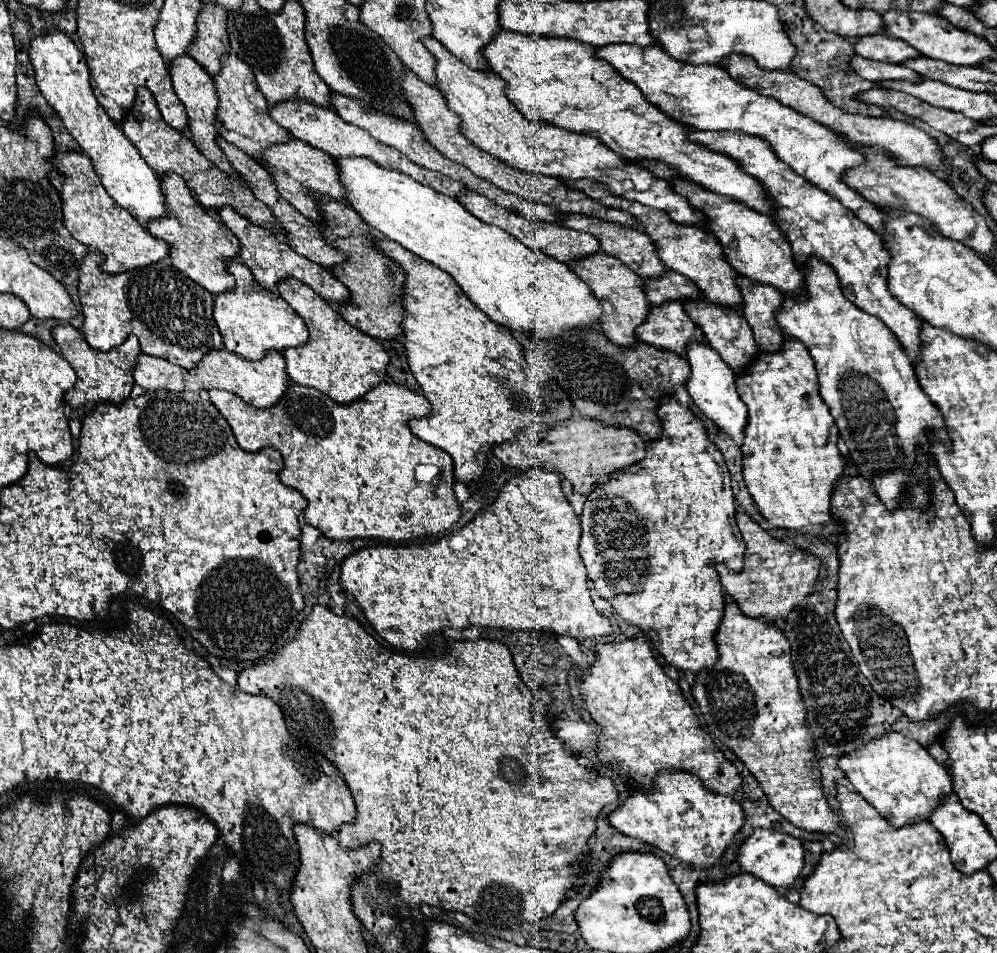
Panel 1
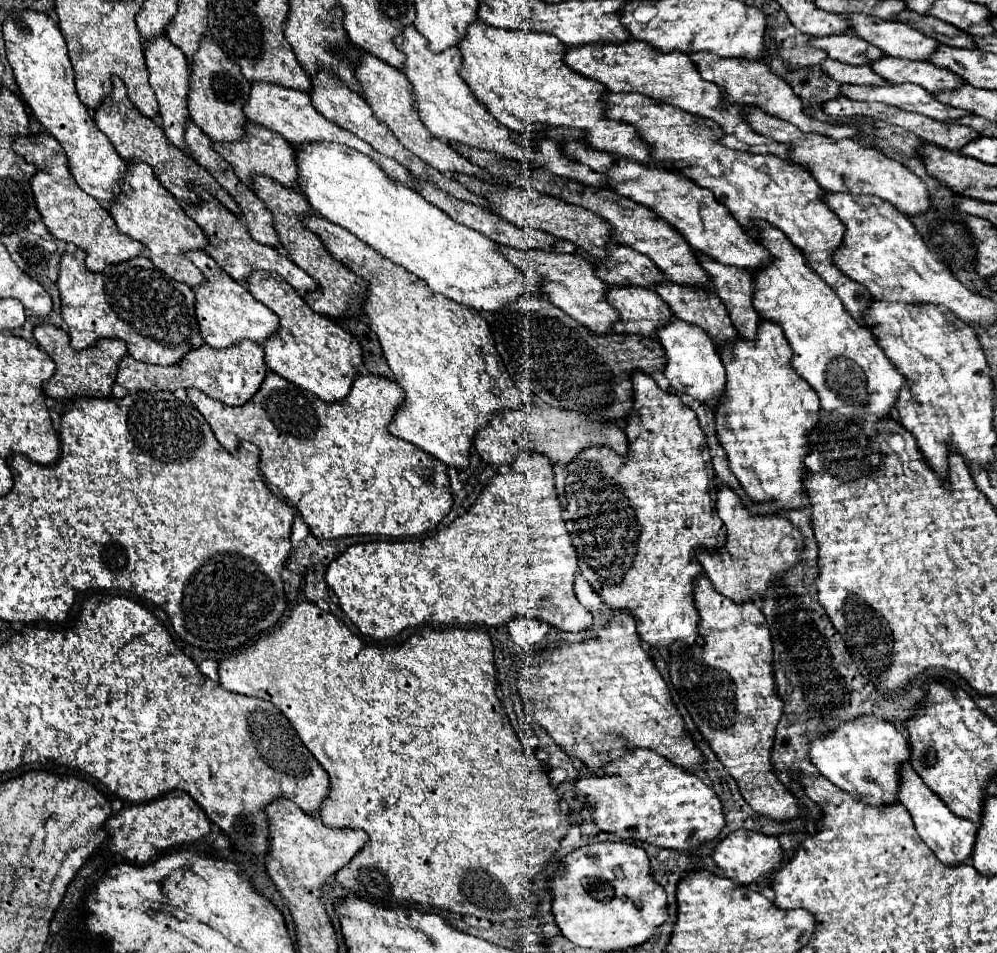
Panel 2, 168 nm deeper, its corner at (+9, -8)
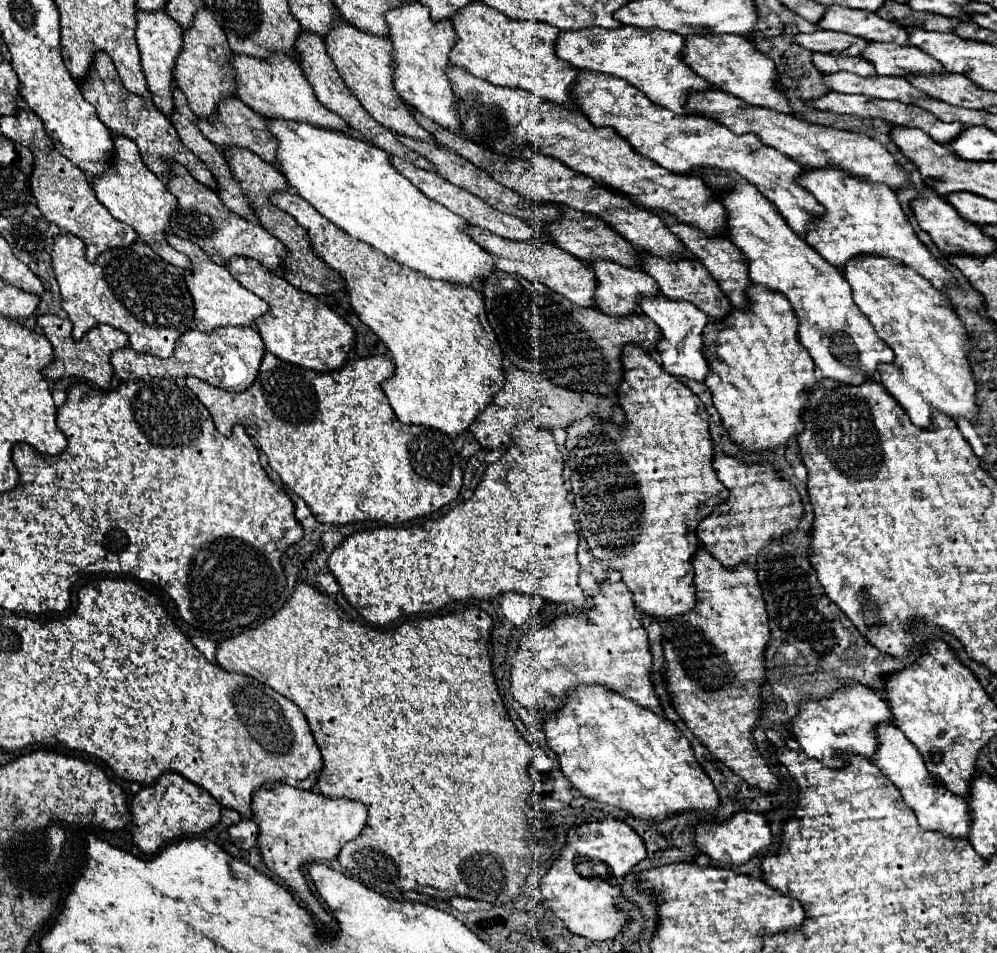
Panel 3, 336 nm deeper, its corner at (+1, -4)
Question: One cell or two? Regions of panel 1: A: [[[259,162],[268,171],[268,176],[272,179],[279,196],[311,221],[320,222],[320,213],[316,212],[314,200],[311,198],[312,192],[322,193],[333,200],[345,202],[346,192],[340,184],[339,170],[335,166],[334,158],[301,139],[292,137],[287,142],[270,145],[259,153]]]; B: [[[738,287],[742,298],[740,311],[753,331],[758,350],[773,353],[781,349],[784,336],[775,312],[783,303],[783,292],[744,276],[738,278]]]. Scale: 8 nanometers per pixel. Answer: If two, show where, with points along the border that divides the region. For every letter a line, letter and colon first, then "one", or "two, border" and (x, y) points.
A: one
B: one

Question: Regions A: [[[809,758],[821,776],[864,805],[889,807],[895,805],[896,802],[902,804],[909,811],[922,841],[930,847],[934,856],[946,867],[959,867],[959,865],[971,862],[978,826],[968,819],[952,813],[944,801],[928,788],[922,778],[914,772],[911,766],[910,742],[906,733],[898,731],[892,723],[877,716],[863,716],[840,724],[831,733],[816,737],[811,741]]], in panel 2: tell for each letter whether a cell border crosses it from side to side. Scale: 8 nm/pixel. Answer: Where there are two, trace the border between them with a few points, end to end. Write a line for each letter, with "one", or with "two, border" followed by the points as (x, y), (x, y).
A: two, border (910, 766), (906, 765), (900, 770), (900, 786), (896, 795), (897, 801)

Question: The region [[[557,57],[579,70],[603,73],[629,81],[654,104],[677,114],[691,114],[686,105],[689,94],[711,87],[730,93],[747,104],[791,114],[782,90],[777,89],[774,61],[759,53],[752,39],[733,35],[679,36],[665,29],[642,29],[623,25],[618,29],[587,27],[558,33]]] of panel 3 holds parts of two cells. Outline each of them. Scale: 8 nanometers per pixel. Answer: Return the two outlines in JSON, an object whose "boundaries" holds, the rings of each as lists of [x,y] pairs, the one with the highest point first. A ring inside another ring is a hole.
{"boundaries":[[[[623,25],[618,29],[587,27],[587,29],[563,30],[558,33],[555,52],[557,57],[579,70],[603,73],[629,81],[642,90],[654,104],[665,106],[677,114],[691,114],[686,105],[689,94],[702,92],[711,86],[696,75],[689,65],[682,62],[681,51],[685,37],[665,29],[642,29]]],[[[733,34],[687,36],[681,58],[683,63],[689,65],[696,75],[705,79],[713,88],[735,95],[750,105],[767,107],[782,113],[793,112],[785,93],[777,89],[774,61],[759,53],[752,39]]]]}

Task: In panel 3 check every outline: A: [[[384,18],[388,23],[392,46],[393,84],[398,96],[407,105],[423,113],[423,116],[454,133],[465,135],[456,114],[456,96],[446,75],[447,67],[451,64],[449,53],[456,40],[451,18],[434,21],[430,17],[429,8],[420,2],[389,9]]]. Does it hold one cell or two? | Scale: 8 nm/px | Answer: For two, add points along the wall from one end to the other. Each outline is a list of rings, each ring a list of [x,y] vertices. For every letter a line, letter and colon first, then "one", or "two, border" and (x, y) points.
A: one

